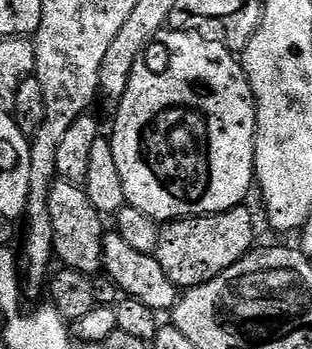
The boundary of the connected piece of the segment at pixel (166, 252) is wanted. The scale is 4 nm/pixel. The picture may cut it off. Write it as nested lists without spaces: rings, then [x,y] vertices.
[[[247,206],[230,208],[217,214],[208,216],[192,216],[186,220],[172,220],[164,223],[159,230],[157,246],[154,250],[154,256],[157,262],[161,262],[161,270],[169,274],[169,282],[173,282],[175,287],[180,290],[196,288],[229,270],[240,258],[246,256],[248,252],[256,247],[255,241],[255,220],[251,217],[251,212]]]

